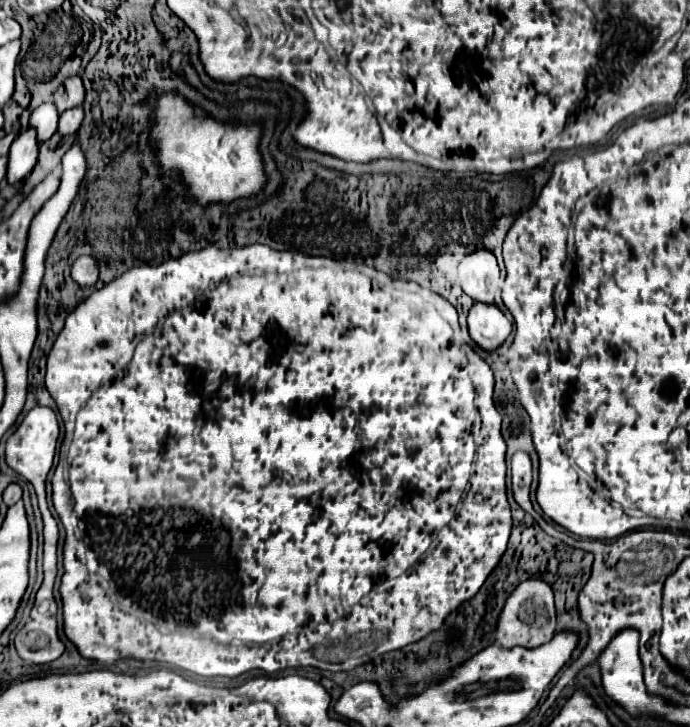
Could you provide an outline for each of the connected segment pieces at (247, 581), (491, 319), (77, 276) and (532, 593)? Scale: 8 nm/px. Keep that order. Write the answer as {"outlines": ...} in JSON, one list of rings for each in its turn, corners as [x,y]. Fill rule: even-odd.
{"outlines":[[[[263,244],[227,249],[219,249],[210,245],[197,250],[197,252],[187,252],[179,258],[171,258],[171,260],[163,262],[161,266],[137,266],[137,268],[127,270],[113,282],[105,284],[101,290],[95,290],[87,300],[83,300],[67,316],[65,328],[57,336],[57,340],[47,356],[47,376],[44,381],[51,398],[55,400],[55,404],[61,412],[61,416],[77,416],[77,412],[79,412],[79,418],[75,420],[73,442],[71,442],[69,456],[67,456],[69,481],[65,477],[54,477],[51,481],[53,506],[57,510],[63,528],[66,529],[63,548],[65,572],[63,572],[61,588],[59,588],[63,620],[65,620],[63,630],[65,630],[65,636],[77,646],[79,654],[87,660],[97,660],[101,664],[115,664],[123,658],[131,658],[131,660],[139,660],[139,662],[163,662],[163,664],[167,664],[167,667],[141,669],[136,674],[122,672],[117,672],[117,674],[139,676],[141,672],[147,672],[147,670],[167,668],[171,672],[183,676],[189,682],[204,684],[204,678],[215,678],[215,676],[237,678],[249,670],[263,670],[269,674],[277,672],[277,670],[285,670],[285,668],[307,666],[319,668],[319,670],[329,670],[329,672],[353,670],[355,666],[365,664],[379,654],[399,650],[411,642],[421,640],[429,632],[441,628],[445,618],[457,606],[461,606],[465,600],[473,598],[479,592],[485,578],[491,574],[491,570],[501,560],[513,527],[511,510],[509,510],[507,494],[505,494],[505,440],[501,436],[501,416],[493,406],[493,372],[487,366],[487,362],[481,360],[479,354],[475,354],[472,347],[465,343],[460,335],[457,310],[451,304],[447,304],[445,298],[439,298],[439,294],[435,294],[433,290],[425,290],[415,282],[395,280],[367,264],[335,260],[335,258],[327,258],[327,256],[303,256],[302,252],[277,252]],[[80,522],[85,530],[85,536],[91,540],[89,552],[85,554],[85,562],[81,562],[77,554],[80,548],[83,551],[86,550],[87,545],[83,543],[83,546],[75,546],[77,541],[78,544],[80,541],[83,542],[82,537],[78,538]]],[[[475,302],[467,322],[471,340],[485,352],[497,350],[511,334],[511,322],[495,304]]],[[[79,256],[71,268],[71,276],[79,286],[95,286],[99,278],[97,260],[93,256]]],[[[527,580],[519,584],[519,588],[507,598],[495,630],[495,642],[503,648],[513,648],[513,646],[537,648],[553,638],[555,624],[557,622],[555,622],[555,606],[553,606],[553,590],[541,580]]]]}

